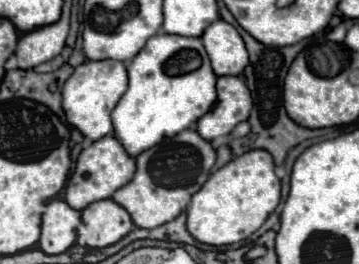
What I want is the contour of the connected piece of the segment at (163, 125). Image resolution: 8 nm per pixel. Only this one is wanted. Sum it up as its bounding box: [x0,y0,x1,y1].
[113,34,217,156]

